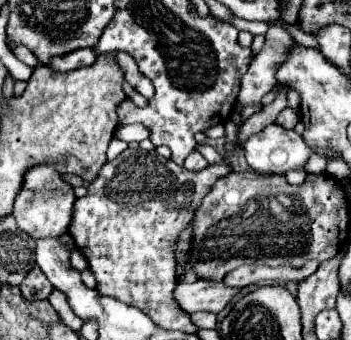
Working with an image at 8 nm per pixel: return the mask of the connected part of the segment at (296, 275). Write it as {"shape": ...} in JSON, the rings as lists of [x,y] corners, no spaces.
{"shape":[[[306,263],[302,269],[294,269],[294,267],[238,267],[238,269],[230,271],[222,281],[226,283],[226,287],[246,287],[246,285],[258,283],[262,279],[294,279],[294,281],[302,281],[316,267],[318,267],[318,263]]]}

